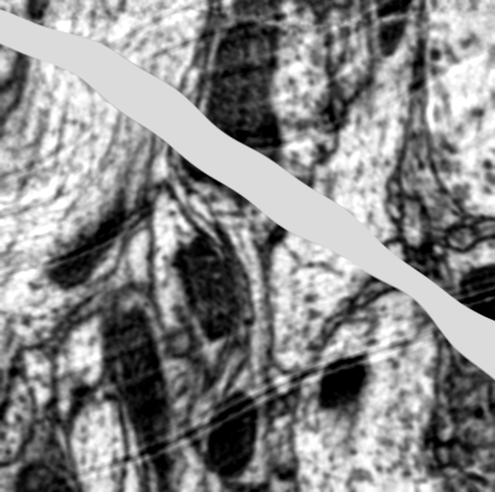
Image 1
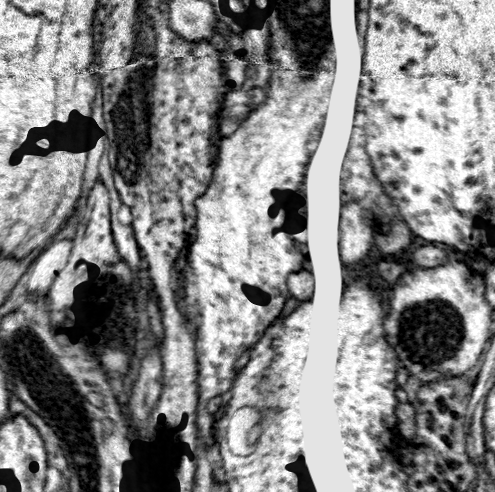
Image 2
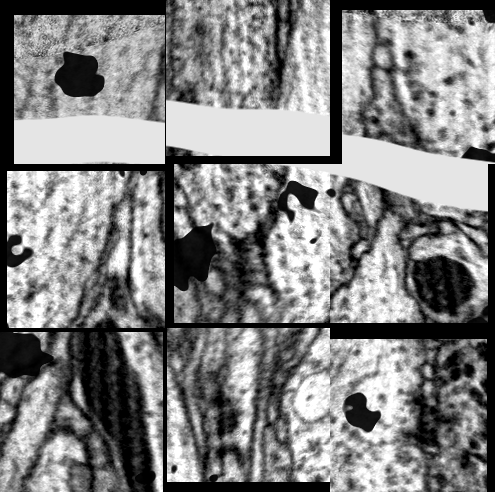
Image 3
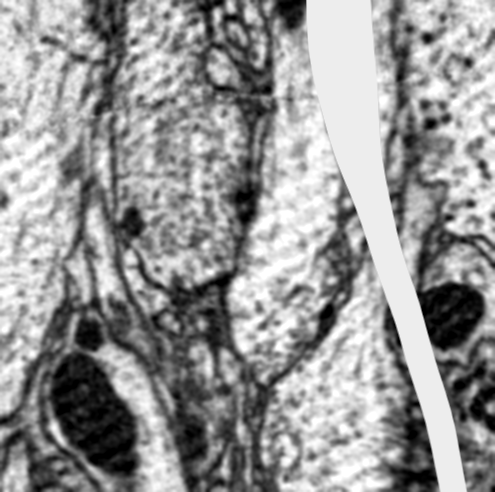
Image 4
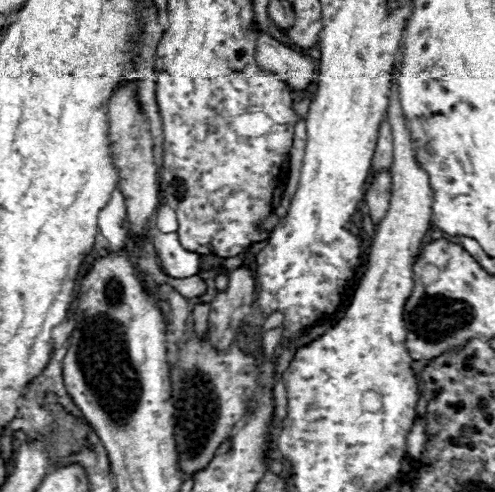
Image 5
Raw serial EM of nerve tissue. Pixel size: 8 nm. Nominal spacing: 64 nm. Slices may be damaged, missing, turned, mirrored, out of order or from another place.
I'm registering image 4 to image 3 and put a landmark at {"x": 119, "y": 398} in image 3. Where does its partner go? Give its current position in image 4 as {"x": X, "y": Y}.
{"x": 107, "y": 433}

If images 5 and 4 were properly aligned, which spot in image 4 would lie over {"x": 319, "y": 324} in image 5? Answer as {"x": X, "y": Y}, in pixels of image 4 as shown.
{"x": 297, "y": 350}

